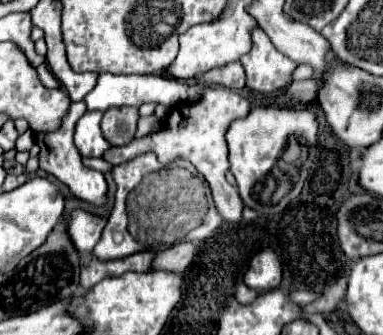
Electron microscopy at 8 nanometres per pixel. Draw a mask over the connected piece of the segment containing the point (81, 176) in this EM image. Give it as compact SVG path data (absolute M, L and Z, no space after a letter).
M71 102L69 112L63 116L61 126L55 132L37 132L35 134L35 144L41 148L39 150L39 166L41 170L45 170L47 174L55 176L57 180L61 180L63 184L67 184L71 188L71 192L75 192L77 198L87 200L95 206L105 204L105 192L107 192L107 184L101 172L93 170L93 168L85 168L79 150L73 144L73 128L75 122L85 114L85 102Z

